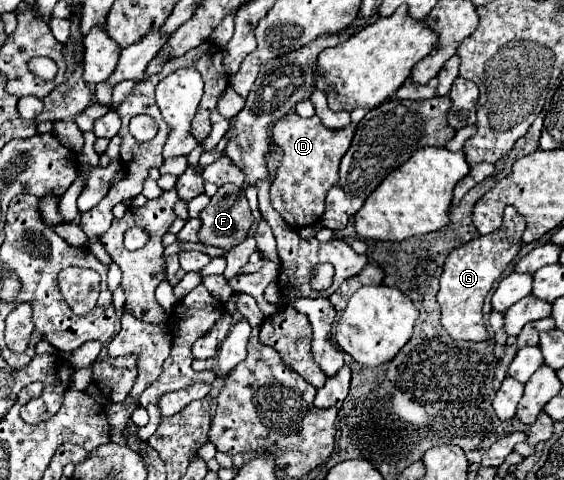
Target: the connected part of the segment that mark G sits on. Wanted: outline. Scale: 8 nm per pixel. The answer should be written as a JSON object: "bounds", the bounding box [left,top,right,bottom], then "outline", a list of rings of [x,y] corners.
{"bounds":[437,206,523,342],"outline":[[[507,206],[503,212],[503,226],[499,230],[485,236],[477,236],[467,244],[455,248],[447,256],[443,274],[439,278],[441,288],[437,292],[437,300],[441,304],[441,326],[451,338],[471,342],[483,342],[489,338],[487,328],[483,324],[483,300],[489,294],[493,282],[499,280],[503,270],[509,266],[509,262],[513,262],[513,258],[521,250],[523,232],[523,216],[513,206]]]}

